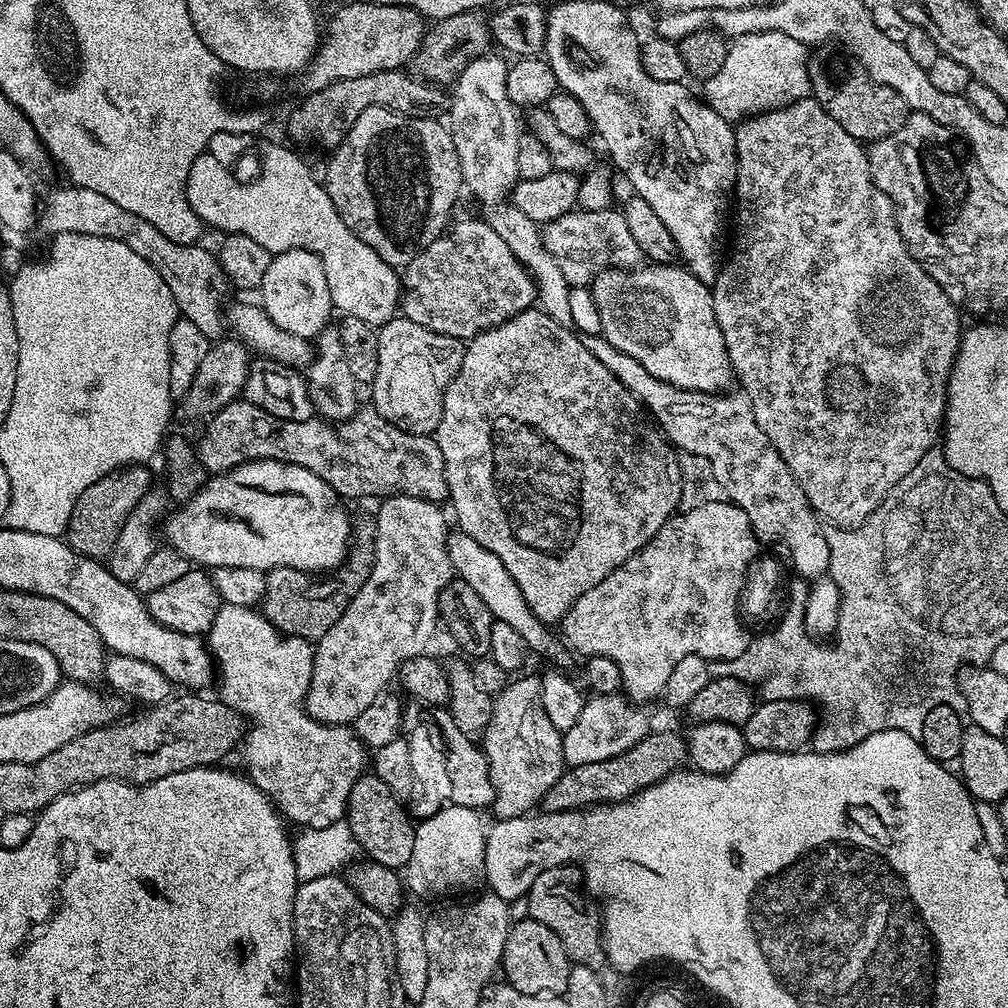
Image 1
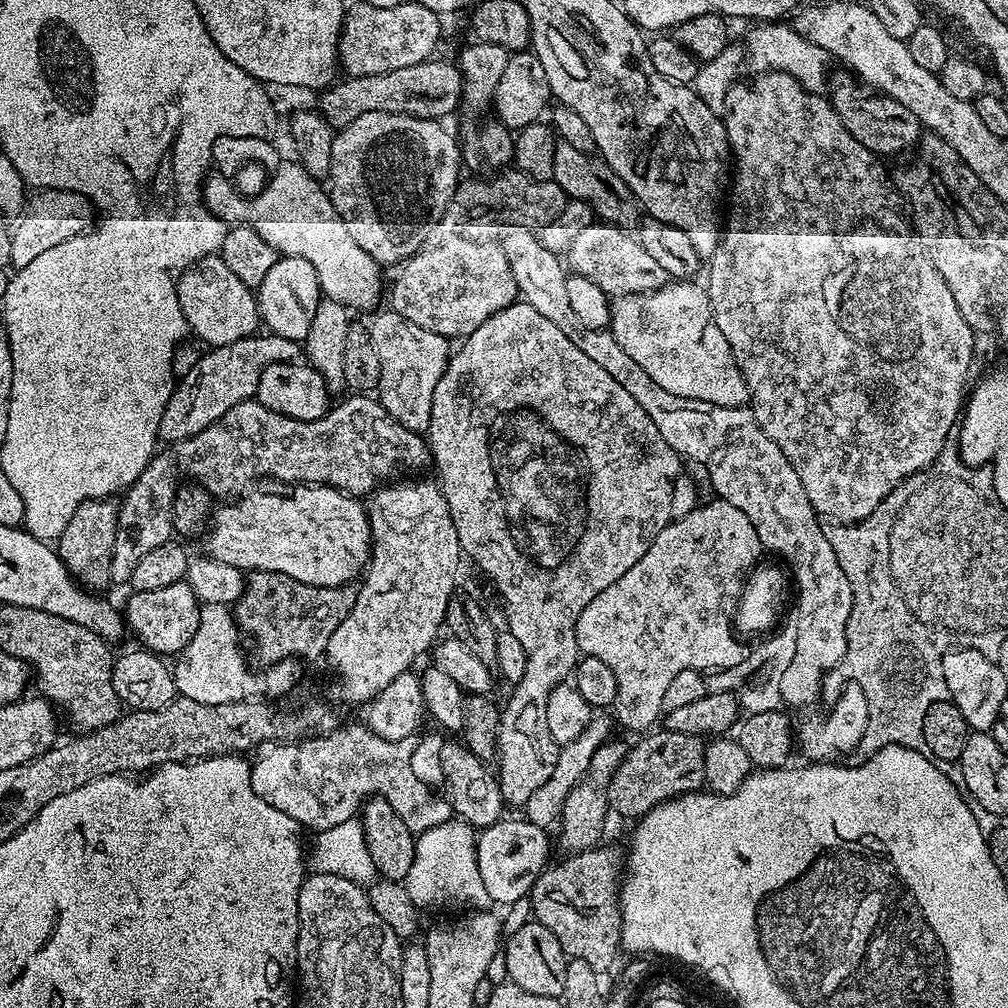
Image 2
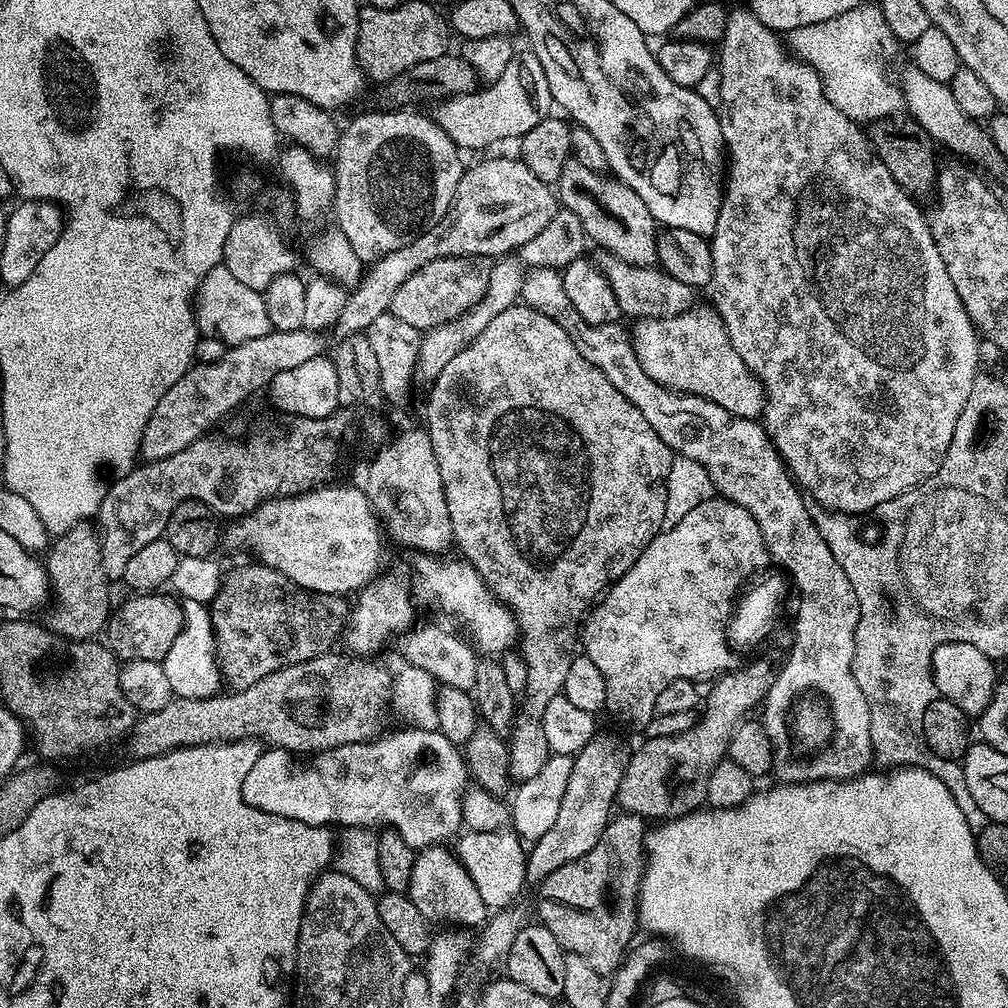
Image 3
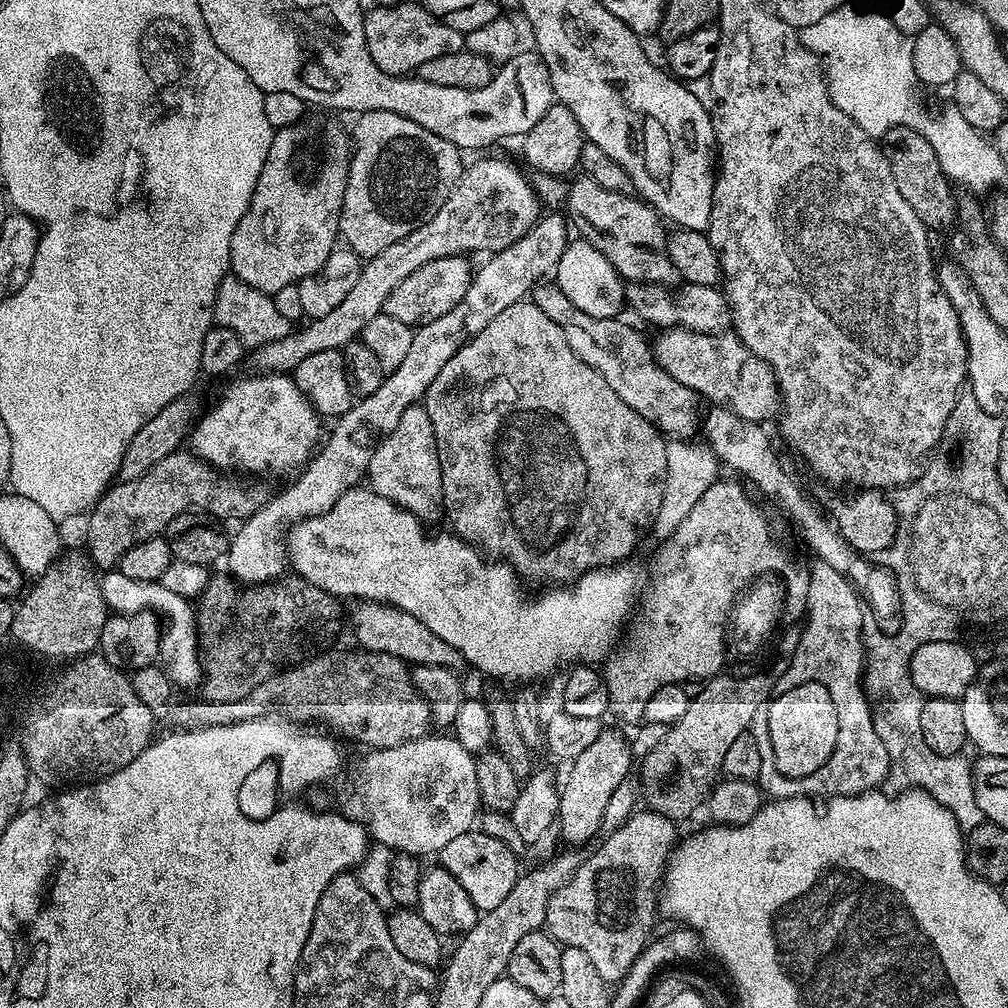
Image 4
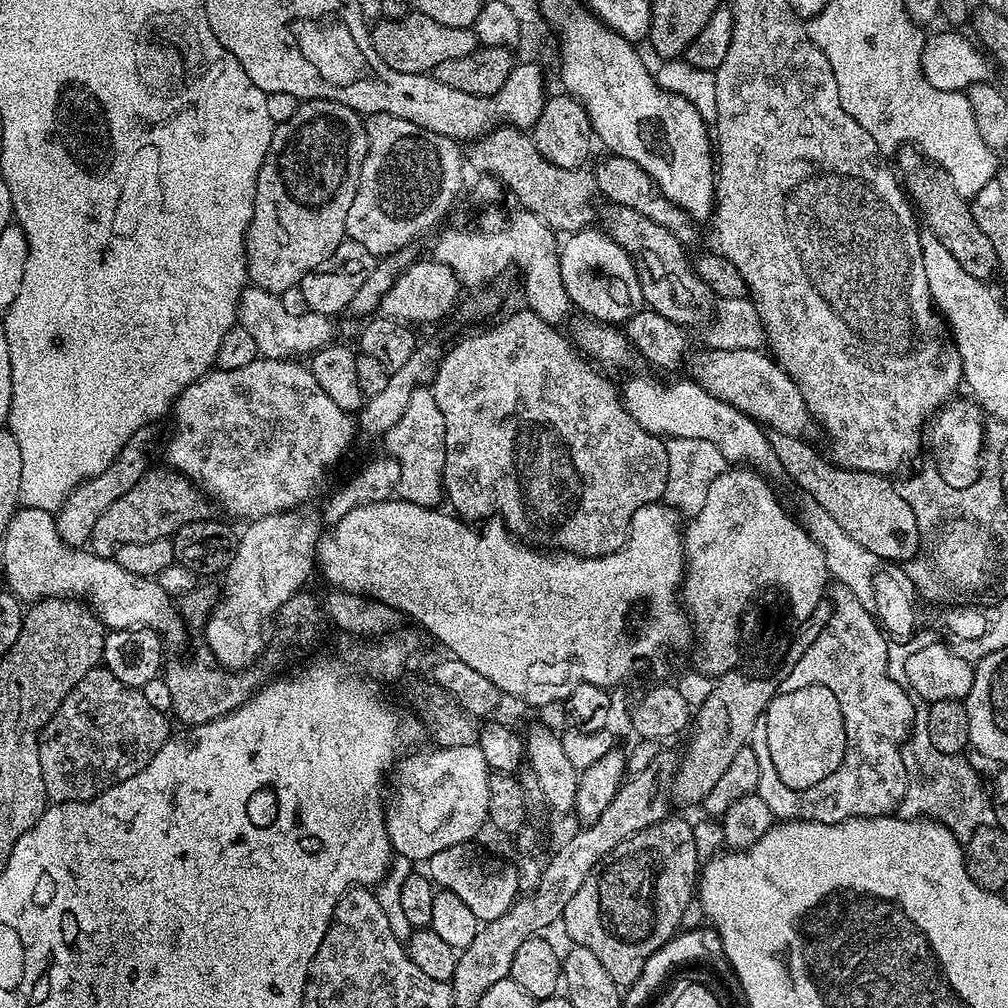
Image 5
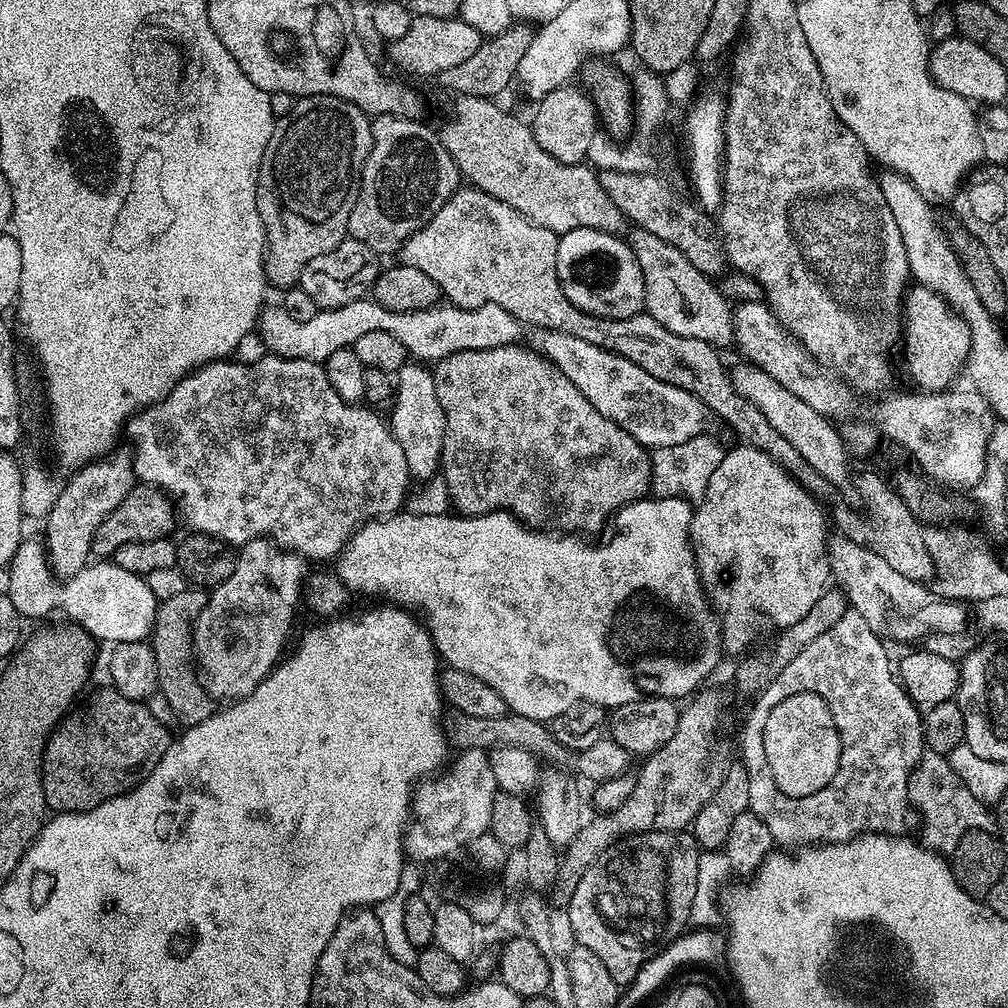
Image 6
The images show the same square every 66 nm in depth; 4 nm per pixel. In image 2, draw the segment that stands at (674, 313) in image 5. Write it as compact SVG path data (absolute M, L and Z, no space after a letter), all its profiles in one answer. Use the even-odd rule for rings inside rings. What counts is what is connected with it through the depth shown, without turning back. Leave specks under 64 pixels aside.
M563 142L557 143L554 150L554 179L558 186L562 186L565 196L587 201L593 213L603 223L615 224L617 228L628 230L632 223L633 227L641 219L641 205L626 186L626 182L622 182L619 174L595 155L574 150L574 146Z

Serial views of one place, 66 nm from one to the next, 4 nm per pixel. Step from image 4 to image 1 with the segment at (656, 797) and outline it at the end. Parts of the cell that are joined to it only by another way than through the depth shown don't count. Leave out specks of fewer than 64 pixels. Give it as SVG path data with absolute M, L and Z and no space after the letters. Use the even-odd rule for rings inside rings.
M656 732L648 733L633 748L610 759L567 767L558 782L541 798L539 813L575 811L596 803L626 800L681 769L688 760L687 741L674 732Z

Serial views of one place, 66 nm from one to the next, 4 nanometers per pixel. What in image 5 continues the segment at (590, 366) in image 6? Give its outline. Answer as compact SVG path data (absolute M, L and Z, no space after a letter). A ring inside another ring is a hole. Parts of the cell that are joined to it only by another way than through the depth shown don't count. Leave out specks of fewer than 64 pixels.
M636 376L625 382L622 403L630 418L634 418L634 422L650 434L673 440L702 438L706 442L714 442L729 465L757 469L772 482L785 479L782 462L778 462L778 454L774 454L765 429L734 406L714 398L691 378L664 385L644 376Z

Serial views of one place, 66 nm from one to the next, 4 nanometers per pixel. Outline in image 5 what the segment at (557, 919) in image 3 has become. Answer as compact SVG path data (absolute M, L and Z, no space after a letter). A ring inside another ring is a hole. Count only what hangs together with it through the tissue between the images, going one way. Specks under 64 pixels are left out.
M669 818L651 824L646 830L638 830L626 838L614 850L610 850L596 865L586 882L578 886L578 894L570 898L562 917L562 925L568 931L573 945L592 951L598 962L606 966L606 974L614 978L620 989L627 990L642 974L642 966L681 927L683 914L694 900L694 887L698 882L696 864L696 836L684 820Z

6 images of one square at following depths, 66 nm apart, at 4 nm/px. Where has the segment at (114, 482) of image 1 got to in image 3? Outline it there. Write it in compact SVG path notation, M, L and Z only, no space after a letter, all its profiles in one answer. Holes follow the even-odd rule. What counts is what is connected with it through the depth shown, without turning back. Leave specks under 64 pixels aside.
M88 522L75 524L70 531L53 539L46 552L50 592L60 603L46 619L46 627L69 642L99 637L105 631L113 607L108 593L110 581L102 564L100 534L90 525Z

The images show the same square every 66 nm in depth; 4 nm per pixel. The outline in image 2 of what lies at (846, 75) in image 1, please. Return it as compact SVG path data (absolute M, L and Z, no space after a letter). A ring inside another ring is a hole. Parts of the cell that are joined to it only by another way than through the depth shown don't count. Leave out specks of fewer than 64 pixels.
M851 75L848 76L836 76L833 80L831 77L830 80L830 88L832 84L830 103L838 118L846 126L846 130L850 130L850 134L854 134L854 138L858 138L858 142L862 142L866 150L876 153L880 158L896 156L907 148L908 151L915 149L922 135L922 125L918 122L918 118L914 118L914 114L910 114L910 110L906 110L902 102L889 96L883 94L863 96L856 89L857 81Z

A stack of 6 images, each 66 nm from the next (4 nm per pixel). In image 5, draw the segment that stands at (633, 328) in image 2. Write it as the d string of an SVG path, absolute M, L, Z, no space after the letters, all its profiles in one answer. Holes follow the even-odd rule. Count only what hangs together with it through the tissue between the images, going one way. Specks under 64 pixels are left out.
M713 348L704 350L701 356L693 358L690 376L714 398L734 406L739 412L746 414L751 420L755 420L757 424L765 429L803 437L808 424L811 425L813 423L812 416L808 413L808 407L798 390L798 386L767 351L755 348L731 348L730 350Z

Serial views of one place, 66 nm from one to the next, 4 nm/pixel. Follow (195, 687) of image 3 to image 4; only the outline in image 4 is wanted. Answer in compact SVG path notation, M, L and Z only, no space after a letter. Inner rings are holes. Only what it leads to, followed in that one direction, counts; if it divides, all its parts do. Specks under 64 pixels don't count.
M118 570L103 573L100 589L104 592L104 601L113 613L154 612L163 617L167 621L160 633L160 660L164 671L177 689L192 688L195 684L197 687L201 683L202 640L196 635L196 609L193 601L182 598L182 594L166 590L166 586L162 586L158 580L134 582L134 578L126 578L126 574Z

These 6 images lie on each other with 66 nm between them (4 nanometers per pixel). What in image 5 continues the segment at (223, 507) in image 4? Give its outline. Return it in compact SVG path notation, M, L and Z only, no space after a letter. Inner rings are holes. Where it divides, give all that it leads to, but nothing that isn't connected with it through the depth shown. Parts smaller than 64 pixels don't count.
M163 471L145 472L141 480L134 482L132 489L126 490L126 494L122 494L122 498L118 498L118 502L106 509L98 522L94 522L90 551L95 556L112 558L122 546L171 538L180 527L209 519L210 504L204 493L180 472Z

